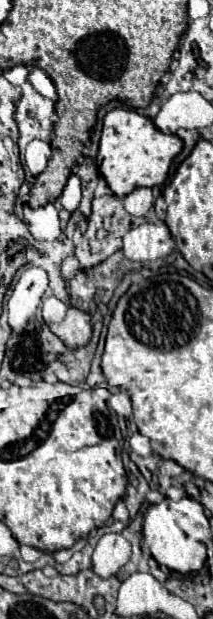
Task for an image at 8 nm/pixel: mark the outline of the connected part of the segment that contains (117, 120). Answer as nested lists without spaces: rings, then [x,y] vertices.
[[[115,108],[111,112],[105,114],[103,118],[103,132],[101,132],[101,144],[99,144],[99,152],[97,152],[97,160],[101,160],[99,164],[99,172],[101,176],[105,178],[107,186],[113,190],[115,196],[127,196],[129,192],[133,192],[135,188],[141,188],[141,186],[159,186],[167,180],[169,176],[169,168],[173,164],[173,158],[181,152],[181,146],[183,142],[173,136],[173,134],[163,134],[159,132],[151,118],[135,112],[135,110],[125,110],[125,108]]]

